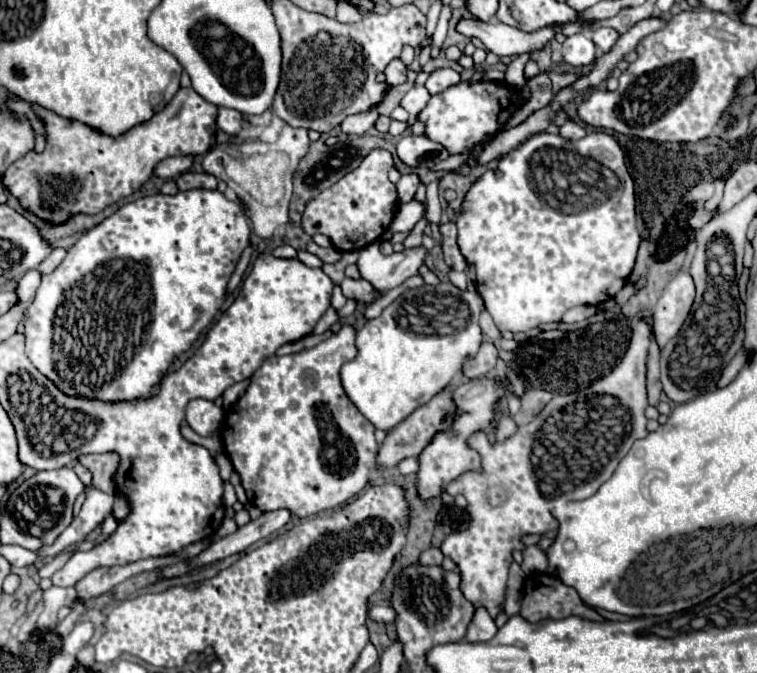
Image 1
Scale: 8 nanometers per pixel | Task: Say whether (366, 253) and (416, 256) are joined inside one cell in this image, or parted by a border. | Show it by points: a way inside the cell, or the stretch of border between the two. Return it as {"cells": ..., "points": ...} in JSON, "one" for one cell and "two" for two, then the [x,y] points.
{"cells":"one","points":[[366,255],[390,279]]}

